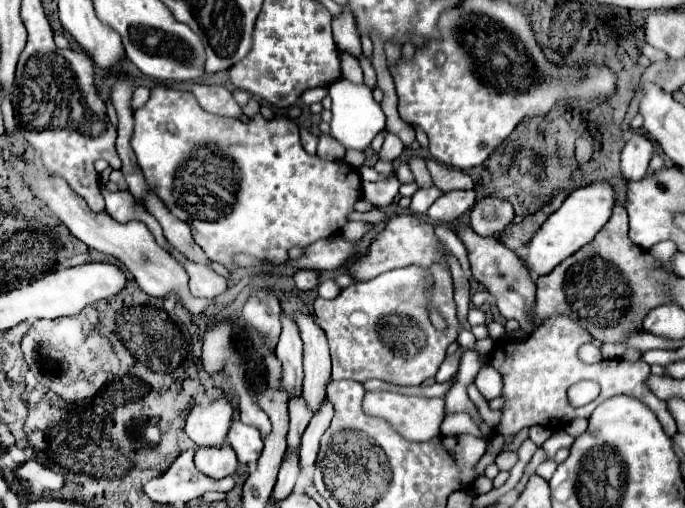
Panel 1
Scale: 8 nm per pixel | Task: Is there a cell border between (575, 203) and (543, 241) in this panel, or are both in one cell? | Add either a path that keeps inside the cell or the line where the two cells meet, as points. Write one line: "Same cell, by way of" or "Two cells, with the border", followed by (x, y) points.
Same cell, by way of (559, 223)

